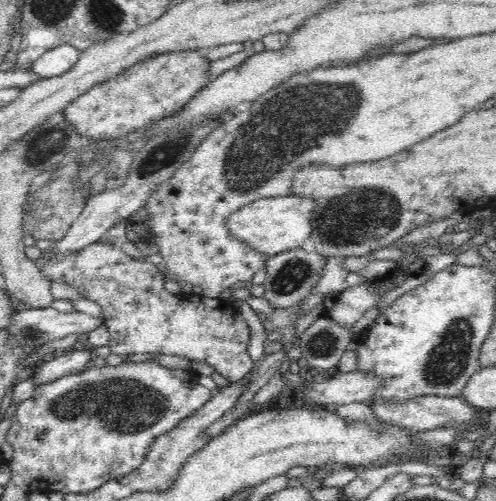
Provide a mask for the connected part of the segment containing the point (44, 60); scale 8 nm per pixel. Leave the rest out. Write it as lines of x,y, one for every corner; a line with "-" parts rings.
69,45
57,46
48,50
38,58
29,68
21,68
27,71
33,71
42,79
49,79
55,76
61,76
68,70
71,70
79,60
81,51

